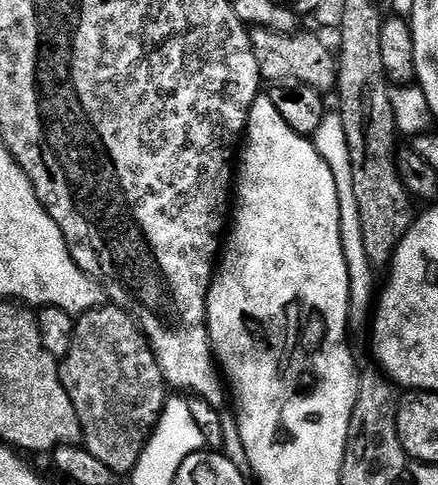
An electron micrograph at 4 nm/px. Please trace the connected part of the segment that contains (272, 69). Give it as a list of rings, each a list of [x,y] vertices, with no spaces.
[[[266,27],[252,28],[250,30],[250,45],[257,60],[260,76],[269,83],[282,79],[309,85],[322,95],[327,95],[336,88],[338,62],[334,54],[330,53],[326,45],[313,33],[298,30],[294,34],[277,32]]]

